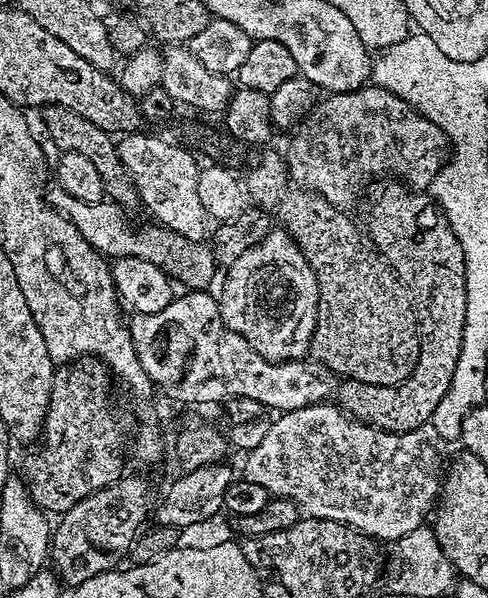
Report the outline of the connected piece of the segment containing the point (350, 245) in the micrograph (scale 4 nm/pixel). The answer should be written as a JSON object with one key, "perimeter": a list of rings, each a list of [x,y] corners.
{"perimeter":[[[266,151],[258,156],[256,164],[248,172],[243,172],[242,182],[247,198],[287,231],[306,257],[310,269],[314,269],[320,300],[311,358],[315,362],[325,363],[337,377],[357,379],[369,387],[396,387],[406,381],[406,377],[410,377],[420,362],[420,331],[416,328],[416,309],[412,305],[412,296],[400,278],[369,246],[365,236],[356,232],[355,225],[348,223],[337,204],[331,203],[317,191],[307,191],[305,187],[292,182],[285,156],[281,152]]]}

